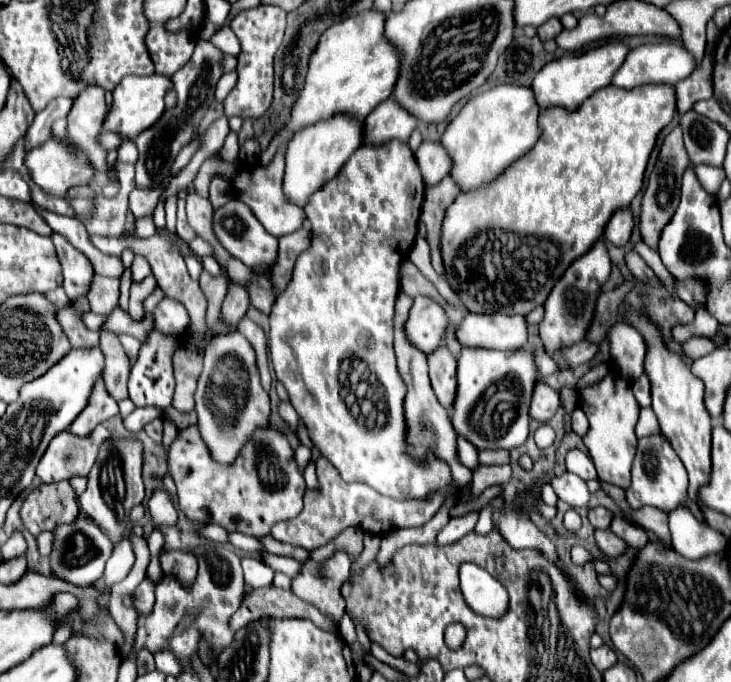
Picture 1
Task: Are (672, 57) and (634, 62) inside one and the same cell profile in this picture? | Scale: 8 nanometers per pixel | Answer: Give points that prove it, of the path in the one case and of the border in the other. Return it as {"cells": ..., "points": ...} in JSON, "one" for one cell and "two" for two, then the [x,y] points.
{"cells":"one","points":[[669,71],[650,57]]}

